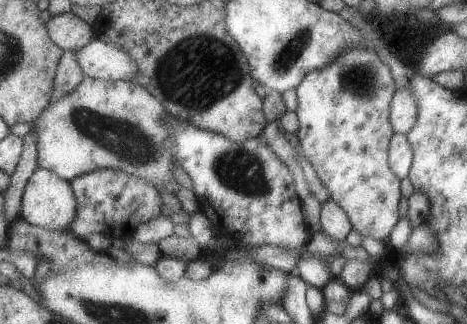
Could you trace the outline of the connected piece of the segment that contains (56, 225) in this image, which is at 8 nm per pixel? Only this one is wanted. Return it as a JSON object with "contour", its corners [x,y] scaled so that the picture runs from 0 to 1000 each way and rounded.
{"contour":[[[99,522],[75,525],[51,583],[45,651],[43,667],[75,701],[105,713],[146,713],[163,660],[163,614],[148,559]]]}

